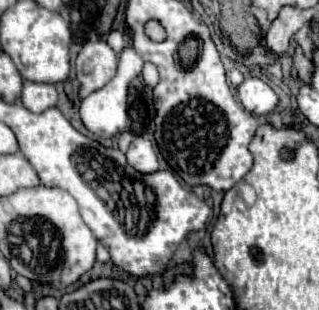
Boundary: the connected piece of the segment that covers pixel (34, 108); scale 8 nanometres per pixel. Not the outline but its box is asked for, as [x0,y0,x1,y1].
[21,80,57,114]

